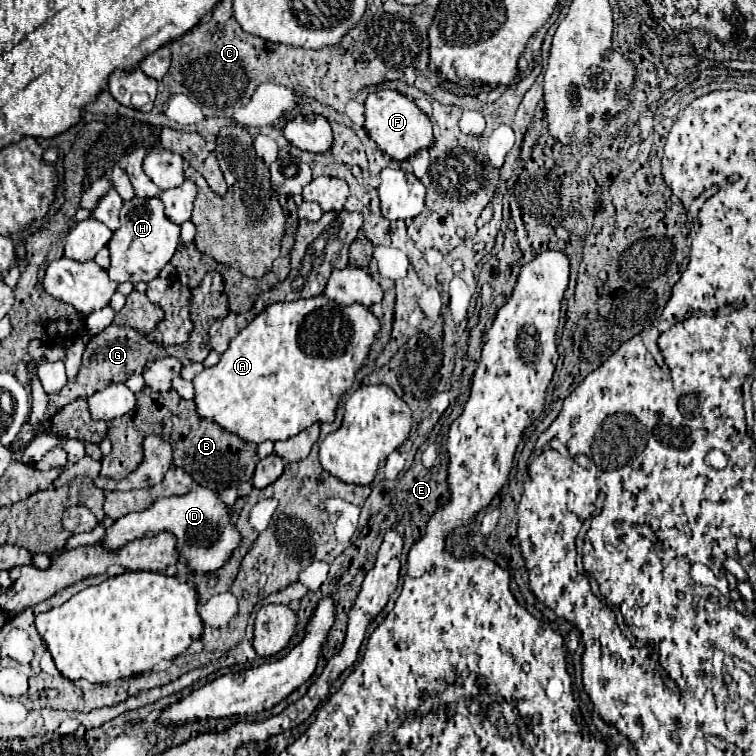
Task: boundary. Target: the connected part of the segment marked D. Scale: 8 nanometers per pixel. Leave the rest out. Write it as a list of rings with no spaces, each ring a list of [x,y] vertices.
[[[194,487],[186,495],[170,495],[162,497],[156,503],[152,503],[148,509],[138,513],[128,513],[120,517],[106,533],[104,545],[110,549],[120,549],[126,541],[134,541],[140,537],[152,537],[160,531],[168,531],[176,537],[176,551],[180,561],[186,563],[186,567],[194,575],[208,575],[218,569],[222,569],[234,549],[242,543],[242,535],[232,521],[230,507],[220,499],[220,493],[208,487]]]

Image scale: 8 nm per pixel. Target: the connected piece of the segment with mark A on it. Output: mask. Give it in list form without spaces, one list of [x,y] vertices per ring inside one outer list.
[[[326,295],[292,303],[274,303],[256,315],[254,321],[232,339],[218,365],[196,375],[192,383],[196,389],[194,403],[198,413],[252,443],[262,443],[266,439],[284,441],[314,423],[332,423],[340,397],[352,387],[358,369],[366,363],[368,353],[378,339],[378,333],[380,321],[360,303],[342,307],[332,303]]]

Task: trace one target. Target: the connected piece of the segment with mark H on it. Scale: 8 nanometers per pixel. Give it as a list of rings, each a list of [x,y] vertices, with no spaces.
[[[134,197],[126,201],[120,211],[120,229],[114,231],[108,247],[110,247],[110,279],[116,283],[138,283],[152,281],[164,269],[164,265],[176,253],[180,243],[180,225],[172,223],[164,215],[164,203],[160,197]]]

